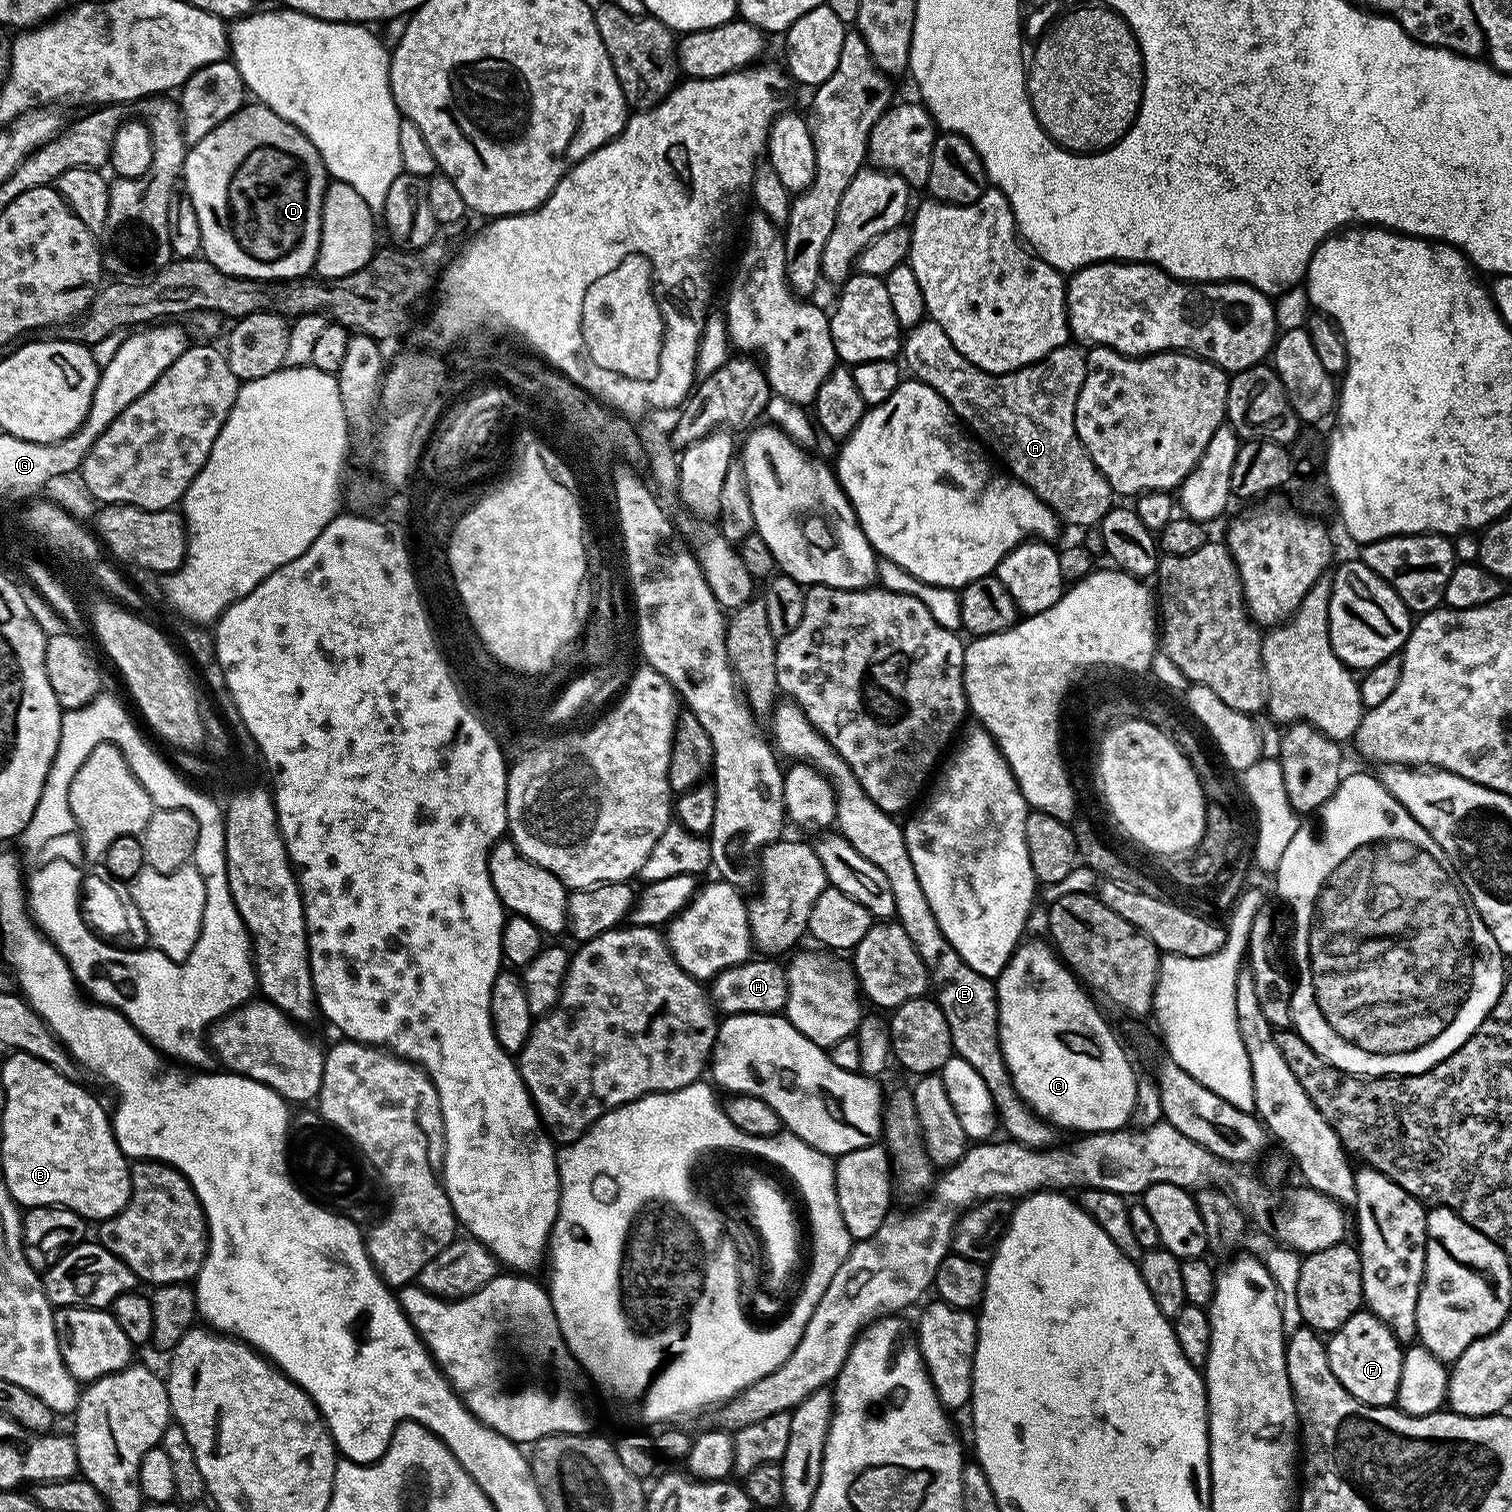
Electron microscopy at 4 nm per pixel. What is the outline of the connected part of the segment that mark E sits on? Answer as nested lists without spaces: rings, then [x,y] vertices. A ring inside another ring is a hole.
[[[791,702],[777,703],[770,713],[770,719],[772,719],[772,736],[770,732],[770,740],[774,745],[775,751],[781,757],[789,756],[789,761],[810,764],[812,767],[823,771],[824,775],[828,777],[828,781],[832,784],[832,791],[836,793],[836,819],[834,824],[838,832],[844,836],[847,842],[850,842],[851,846],[854,846],[854,849],[858,850],[858,854],[862,854],[863,858],[872,862],[874,866],[878,866],[878,869],[882,870],[883,874],[886,874],[886,879],[890,882],[890,887],[894,894],[894,902],[896,903],[895,919],[902,926],[902,930],[906,930],[906,934],[910,934],[910,942],[914,942],[914,950],[918,950],[918,958],[922,958],[922,962],[926,966],[931,991],[933,993],[936,991],[934,993],[935,1002],[942,1010],[942,1015],[946,1018],[946,1026],[950,1026],[952,1051],[955,1055],[961,1056],[966,1062],[970,1062],[970,1066],[974,1066],[974,1070],[978,1073],[978,1078],[982,1078],[982,1082],[986,1082],[986,1090],[990,1090],[990,1098],[996,1108],[996,1118],[999,1127],[1001,1129],[1004,1127],[1004,1132],[1008,1135],[1005,1137],[1011,1143],[1021,1144],[1027,1148],[1053,1147],[1057,1143],[1057,1129],[1049,1124],[1047,1120],[1043,1120],[1041,1116],[1036,1115],[1029,1108],[1028,1103],[1020,1097],[1018,1090],[1014,1090],[1012,1085],[1012,1079],[1000,1049],[1000,1031],[998,1030],[998,1012],[996,1010],[996,985],[989,977],[978,974],[978,970],[970,967],[958,954],[958,950],[954,950],[954,946],[950,946],[950,942],[946,942],[946,938],[934,918],[934,910],[930,910],[930,902],[926,902],[926,894],[922,894],[922,882],[918,882],[918,874],[914,874],[914,862],[910,862],[910,854],[906,850],[903,827],[899,823],[895,824],[892,821],[895,819],[889,813],[882,811],[868,797],[866,790],[862,790],[858,778],[854,778],[850,766],[846,766],[844,759],[833,750],[830,742],[826,742],[823,734],[816,731],[815,726],[808,721],[806,714],[797,704]]]

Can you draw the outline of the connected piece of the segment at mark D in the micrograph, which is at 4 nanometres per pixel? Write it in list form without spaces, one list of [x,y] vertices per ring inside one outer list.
[[[259,102],[238,109],[229,120],[210,130],[202,142],[191,145],[184,163],[182,188],[190,194],[190,202],[194,202],[198,213],[203,259],[242,279],[289,282],[307,277],[319,253],[324,191],[329,183],[329,174],[314,142],[302,130]]]

